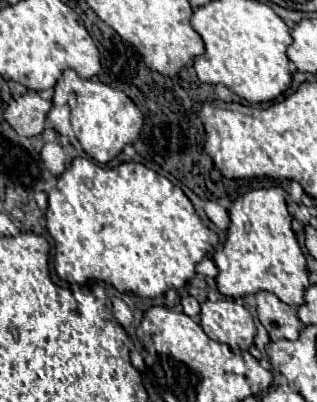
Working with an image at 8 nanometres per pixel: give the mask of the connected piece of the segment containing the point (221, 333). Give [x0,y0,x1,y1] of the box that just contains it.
[200,299,256,351]

